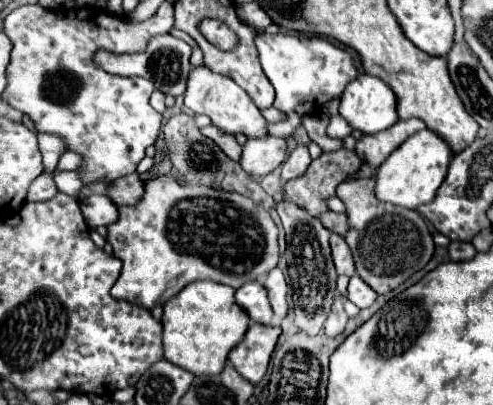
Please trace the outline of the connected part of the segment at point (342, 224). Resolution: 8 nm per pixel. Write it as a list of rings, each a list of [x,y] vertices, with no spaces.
[[[325,211],[321,215],[321,221],[325,223],[325,227],[333,233],[339,233],[339,235],[345,235],[345,231],[349,229],[347,227],[347,217],[343,213],[335,213],[335,211]]]

